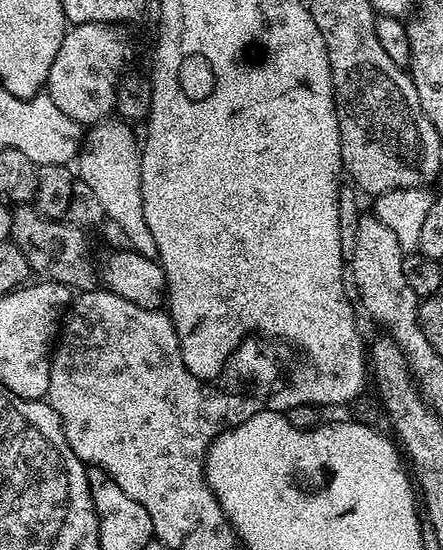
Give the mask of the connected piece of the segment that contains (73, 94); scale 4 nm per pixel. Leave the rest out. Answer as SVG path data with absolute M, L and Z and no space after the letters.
M73 24L50 64L46 94L66 118L74 118L81 126L99 124L113 115L116 85L128 60L128 40L120 32L119 27L110 24Z

